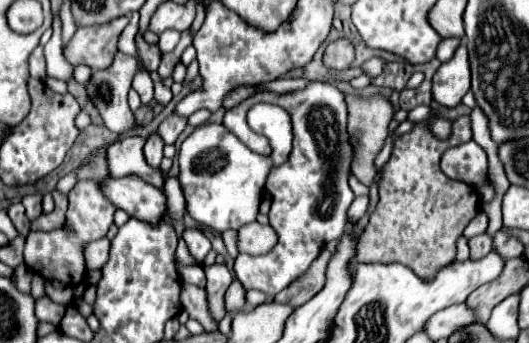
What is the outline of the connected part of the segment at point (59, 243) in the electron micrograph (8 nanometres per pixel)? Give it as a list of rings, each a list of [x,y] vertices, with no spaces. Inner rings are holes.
[[[79,180],[73,190],[69,192],[69,210],[65,214],[65,226],[55,228],[51,232],[31,232],[25,242],[23,258],[25,264],[39,276],[45,276],[49,280],[59,280],[61,284],[75,286],[85,280],[85,260],[83,260],[83,248],[85,244],[99,240],[107,234],[107,230],[113,224],[115,206],[107,202],[107,196],[103,194],[97,180]]]

